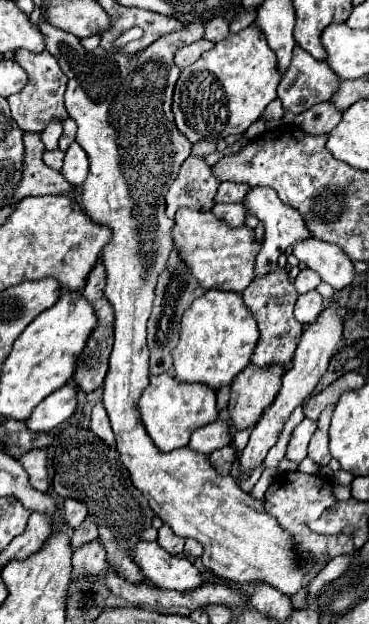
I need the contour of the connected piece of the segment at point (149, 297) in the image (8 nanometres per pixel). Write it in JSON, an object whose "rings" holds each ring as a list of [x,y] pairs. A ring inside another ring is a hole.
{"rings":[[[41,19],[41,33],[45,35],[47,51],[59,59],[59,65],[69,79],[65,91],[65,109],[69,117],[77,123],[77,143],[89,157],[89,175],[81,187],[83,189],[81,203],[91,221],[109,227],[113,233],[111,243],[107,245],[107,249],[103,249],[103,265],[107,273],[105,297],[115,311],[115,343],[109,357],[109,371],[103,383],[103,405],[111,419],[121,463],[129,469],[133,485],[149,501],[155,515],[163,519],[163,523],[175,531],[175,535],[197,539],[203,545],[205,551],[201,559],[209,571],[231,581],[249,583],[255,579],[265,579],[285,595],[293,595],[303,587],[303,583],[307,585],[317,575],[321,565],[317,565],[311,575],[295,571],[297,563],[291,551],[293,547],[291,535],[285,533],[271,515],[267,515],[265,503],[245,493],[235,483],[235,479],[231,479],[231,475],[219,477],[211,469],[207,455],[199,455],[189,447],[179,447],[171,453],[161,453],[147,435],[137,409],[139,395],[149,383],[149,353],[145,345],[147,319],[151,315],[157,279],[167,269],[167,259],[173,251],[171,239],[173,219],[165,215],[165,195],[171,183],[175,181],[181,163],[189,157],[191,151],[189,139],[183,133],[179,133],[179,129],[173,123],[171,95],[175,81],[179,79],[181,73],[173,65],[173,55],[183,45],[199,41],[203,35],[203,25],[195,23],[187,25],[183,31],[167,33],[137,55],[117,55],[103,51],[101,47],[87,53],[75,35],[51,27],[49,23],[45,23],[45,19]]]}

